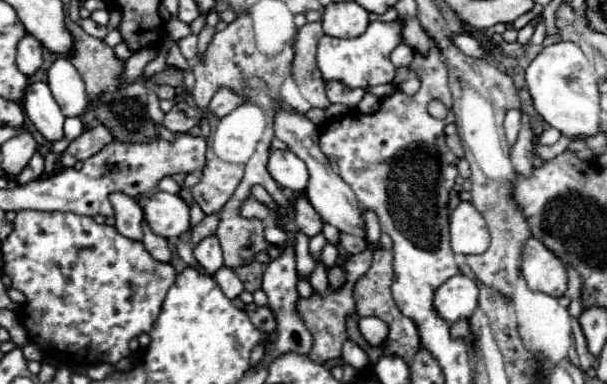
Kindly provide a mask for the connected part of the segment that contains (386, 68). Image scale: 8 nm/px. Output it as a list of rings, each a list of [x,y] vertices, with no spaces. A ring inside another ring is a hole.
[[[402,20],[396,22],[372,22],[368,30],[358,38],[332,38],[322,36],[318,42],[316,52],[316,64],[322,74],[324,82],[338,80],[348,88],[366,88],[366,86],[378,86],[378,84],[392,84],[394,80],[394,64],[390,62],[390,52],[402,42]]]

